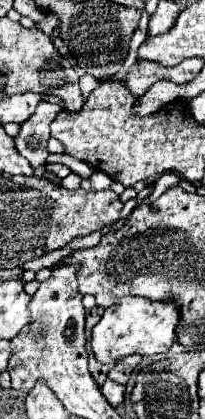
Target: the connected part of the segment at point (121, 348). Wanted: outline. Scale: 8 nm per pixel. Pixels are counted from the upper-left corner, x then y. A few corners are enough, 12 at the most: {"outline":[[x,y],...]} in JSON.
{"outline":[[124,297],[92,329],[100,363],[176,341],[174,301]]}

